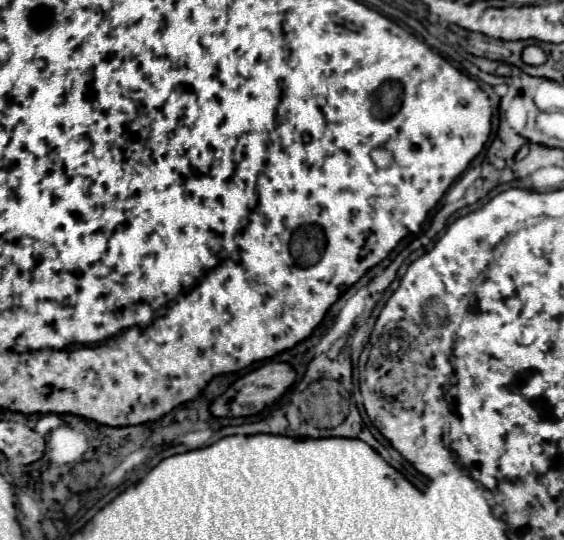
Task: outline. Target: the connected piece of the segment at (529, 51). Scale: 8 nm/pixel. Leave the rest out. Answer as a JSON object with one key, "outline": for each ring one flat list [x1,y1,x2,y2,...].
{"outline":[[532,44,522,52,522,60,524,60,524,64,540,66,540,64,544,64,544,60,548,60,548,56,544,56,544,50,540,46]]}

